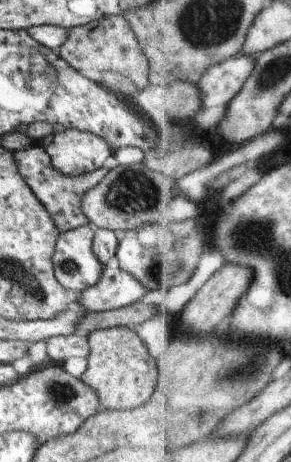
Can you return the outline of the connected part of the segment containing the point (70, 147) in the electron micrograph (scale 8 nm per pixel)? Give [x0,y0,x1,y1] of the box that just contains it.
[45,128,114,177]

